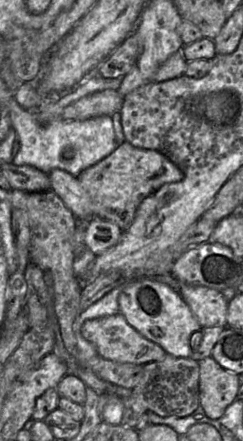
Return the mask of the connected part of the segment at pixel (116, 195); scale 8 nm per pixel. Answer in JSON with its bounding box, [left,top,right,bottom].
[77,141,184,231]

